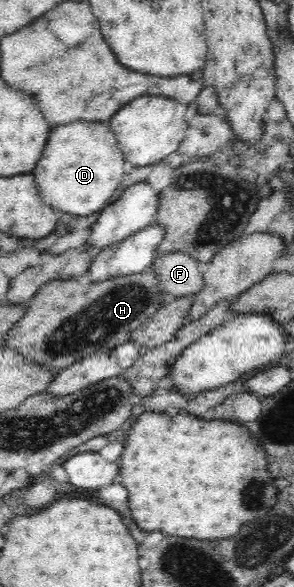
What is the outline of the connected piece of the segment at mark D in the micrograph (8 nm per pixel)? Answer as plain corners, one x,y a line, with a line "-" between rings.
109,121
107,123
69,123
63,127
57,127
51,131
47,147
43,151
41,161
35,167
35,181
39,187
39,193
43,197
43,201
55,209
65,211
67,216
89,216
95,212
101,212
107,208
111,203
109,199
113,197
115,189
121,185
121,179
129,169
123,167
123,153
117,145
117,139
113,135
113,131
109,129

